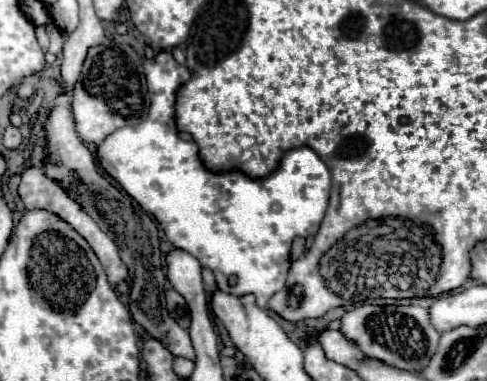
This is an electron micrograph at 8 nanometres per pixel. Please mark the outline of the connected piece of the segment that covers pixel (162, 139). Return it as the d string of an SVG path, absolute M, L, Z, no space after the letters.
M160 52L156 60L144 60L146 86L152 98L148 118L136 126L124 126L114 130L98 146L98 160L102 168L120 182L120 186L148 212L152 214L166 238L182 250L188 250L204 268L210 268L216 276L216 284L222 292L232 296L254 294L256 304L266 308L268 300L284 288L290 270L290 248L296 236L314 236L328 208L330 194L330 170L322 158L308 146L292 148L284 152L274 172L262 178L252 178L240 170L212 172L198 156L196 142L186 142L178 136L174 122L176 90L188 82L190 70L178 64L170 52Z

